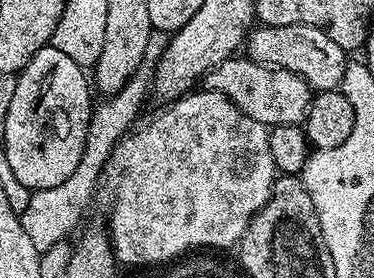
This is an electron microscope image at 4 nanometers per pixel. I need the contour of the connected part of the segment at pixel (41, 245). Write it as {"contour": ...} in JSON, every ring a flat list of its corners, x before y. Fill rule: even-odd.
{"contour":[[145,62,121,91,108,95,104,104,94,105,85,138,85,150,81,154,77,170,73,170,73,174,69,174,69,178,65,178,61,186,36,188,32,191,29,206,19,216,19,221,21,226,25,226,25,234,29,234,29,239,33,246,37,246,39,253,49,250,62,240,67,240,71,236,70,232,82,222,83,215,95,196,95,187,104,179,107,159,111,157,120,140,132,131,133,125,140,119,138,116,143,108,143,99,146,98,147,92,149,96,152,88,153,68,150,63]]}

